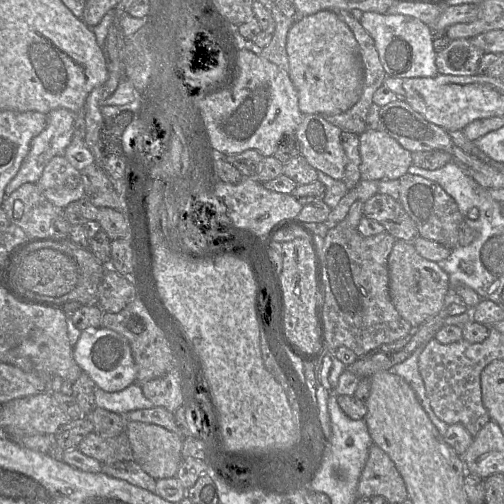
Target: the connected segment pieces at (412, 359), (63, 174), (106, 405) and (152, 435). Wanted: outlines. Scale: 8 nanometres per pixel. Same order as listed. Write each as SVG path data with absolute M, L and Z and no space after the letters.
M420 345L405 361L392 366L388 369L388 372L400 376L410 385L431 422L437 428L441 436L444 437L449 425L440 420L432 410L426 395L423 379L418 370L418 359L425 346L426 345Z
M64 155L54 156L49 161L36 184L44 197L61 210L85 197L80 171Z
M133 383L118 392L106 392L96 386L95 405L122 416L131 411L154 407L153 403L144 396L142 386L138 383Z
M128 421L125 430L134 461L155 480L176 476L182 462L183 438L162 426Z

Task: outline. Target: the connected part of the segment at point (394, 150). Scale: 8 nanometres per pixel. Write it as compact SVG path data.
M380 130L360 134L360 174L362 180L396 180L412 164L412 152Z

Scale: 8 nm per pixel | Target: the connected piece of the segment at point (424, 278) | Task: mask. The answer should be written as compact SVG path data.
M395 241L388 257L388 281L393 306L412 327L422 324L445 307L449 276L439 264L419 255L413 242Z

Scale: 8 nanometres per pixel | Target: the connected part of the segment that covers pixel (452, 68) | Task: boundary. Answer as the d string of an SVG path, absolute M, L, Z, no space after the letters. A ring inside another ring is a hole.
M454 39L445 49L436 53L438 73L457 76L475 75L483 54L480 48L472 44L471 39Z

